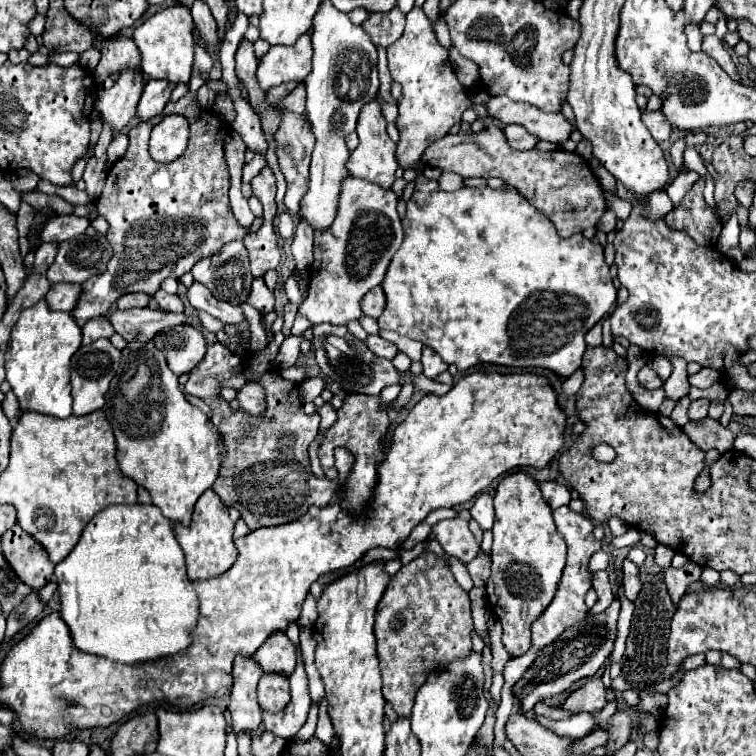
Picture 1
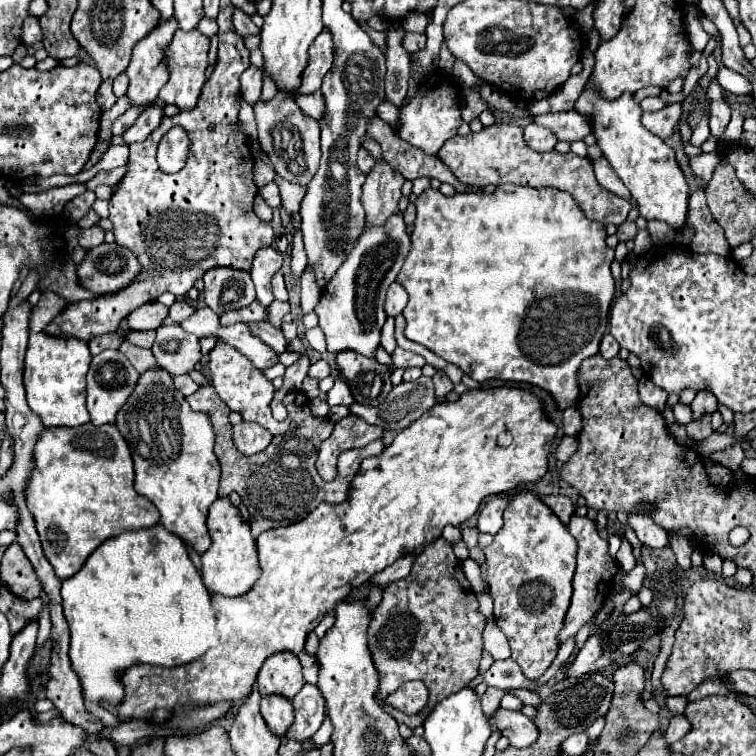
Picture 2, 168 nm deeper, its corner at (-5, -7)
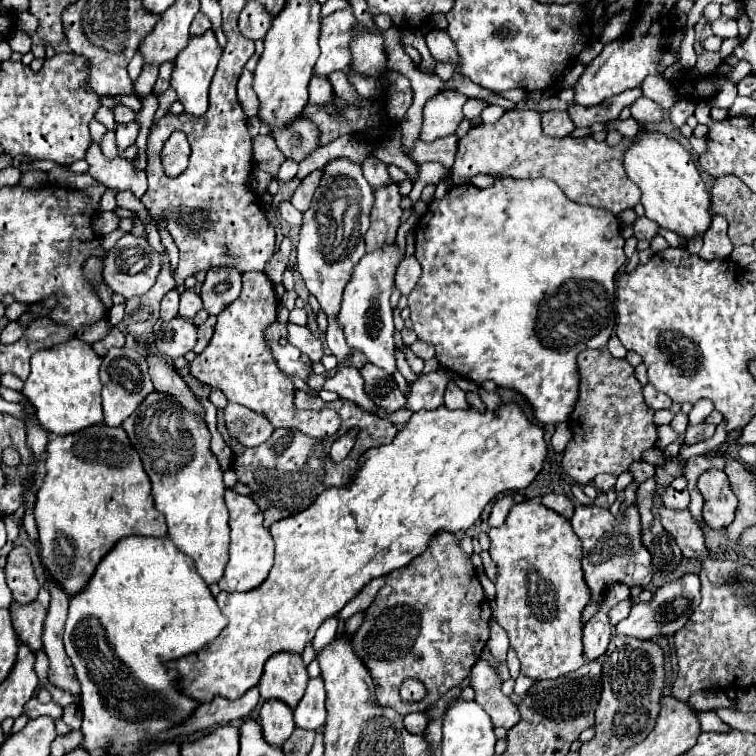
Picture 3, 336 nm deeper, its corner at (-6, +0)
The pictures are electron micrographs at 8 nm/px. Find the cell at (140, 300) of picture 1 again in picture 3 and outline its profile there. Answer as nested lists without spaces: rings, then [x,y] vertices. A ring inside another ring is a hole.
[[[171,290],[161,302],[161,320],[173,320],[179,310],[179,292]]]

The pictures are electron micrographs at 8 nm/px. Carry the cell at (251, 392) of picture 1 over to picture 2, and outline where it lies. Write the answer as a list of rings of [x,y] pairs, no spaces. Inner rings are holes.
[[[218,343],[212,351],[210,351],[210,371],[212,371],[212,387],[216,389],[218,397],[236,413],[242,415],[244,421],[250,423],[258,423],[264,429],[268,429],[272,435],[282,435],[290,429],[294,429],[296,425],[286,419],[286,421],[274,421],[272,413],[270,413],[270,401],[274,397],[274,387],[272,381],[268,381],[256,367],[250,365],[250,361],[238,353],[234,347],[230,345],[222,345]]]

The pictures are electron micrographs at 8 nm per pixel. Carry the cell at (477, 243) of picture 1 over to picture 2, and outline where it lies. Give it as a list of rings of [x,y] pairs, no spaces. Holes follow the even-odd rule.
[[[500,185],[492,195],[478,191],[478,193],[456,193],[456,195],[452,195],[452,197],[446,197],[446,195],[442,195],[440,191],[436,191],[436,189],[430,187],[430,189],[426,189],[426,191],[416,199],[416,221],[414,221],[414,231],[412,231],[410,239],[412,239],[410,255],[406,257],[406,263],[404,263],[404,267],[400,269],[398,279],[396,279],[398,283],[402,283],[402,287],[406,289],[408,297],[410,297],[410,301],[408,301],[408,305],[406,305],[406,309],[404,309],[404,313],[402,313],[402,315],[404,315],[404,321],[406,321],[406,327],[404,327],[404,337],[406,337],[406,339],[410,339],[410,341],[414,341],[414,343],[420,343],[420,345],[428,347],[430,351],[434,351],[436,355],[440,355],[440,357],[446,359],[448,363],[454,363],[456,367],[460,367],[464,373],[468,373],[468,375],[470,375],[472,379],[476,379],[476,381],[502,379],[502,381],[530,383],[530,385],[536,385],[536,387],[546,389],[546,391],[556,399],[556,403],[558,403],[560,409],[566,409],[566,407],[578,403],[578,369],[580,369],[580,365],[582,365],[584,359],[588,359],[588,357],[592,357],[592,355],[598,353],[600,339],[602,339],[602,335],[608,331],[608,311],[610,311],[610,305],[612,305],[612,299],[614,299],[614,291],[616,291],[614,279],[612,279],[612,273],[610,273],[610,263],[612,263],[612,259],[614,259],[614,249],[608,249],[606,243],[604,243],[604,239],[606,239],[606,229],[604,229],[602,223],[590,221],[590,219],[582,213],[582,209],[578,207],[578,203],[572,199],[570,193],[560,191],[560,189],[554,189],[554,187],[534,189],[534,187],[522,187],[522,185]]]

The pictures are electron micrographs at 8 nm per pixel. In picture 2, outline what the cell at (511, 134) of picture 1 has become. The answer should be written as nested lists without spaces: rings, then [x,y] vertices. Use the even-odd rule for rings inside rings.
[[[530,123],[526,129],[524,129],[524,141],[530,149],[538,151],[538,153],[546,153],[546,151],[552,151],[554,145],[556,145],[556,137],[550,129],[544,129],[544,127],[538,127],[534,123]]]

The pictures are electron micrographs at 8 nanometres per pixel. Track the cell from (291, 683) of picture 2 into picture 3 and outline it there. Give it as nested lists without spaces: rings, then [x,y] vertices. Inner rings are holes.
[[[279,652],[265,664],[265,672],[259,682],[263,700],[283,700],[289,708],[295,708],[303,698],[309,676],[299,654]]]

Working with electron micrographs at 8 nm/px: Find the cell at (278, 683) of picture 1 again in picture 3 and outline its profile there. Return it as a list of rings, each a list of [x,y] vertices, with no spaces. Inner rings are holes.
[[[281,700],[263,702],[259,722],[261,722],[263,738],[273,746],[281,746],[295,730],[293,710]]]

